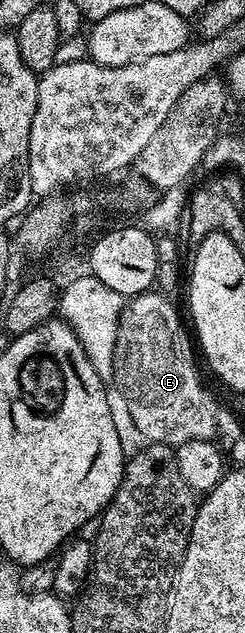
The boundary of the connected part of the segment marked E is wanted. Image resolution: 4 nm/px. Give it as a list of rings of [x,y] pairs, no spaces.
[[[151,290],[148,292],[141,292],[139,296],[131,296],[129,297],[128,303],[125,305],[125,308],[122,311],[122,314],[119,318],[119,328],[116,330],[116,342],[115,342],[115,354],[114,354],[114,365],[113,365],[113,387],[118,387],[118,392],[120,395],[122,395],[122,400],[124,403],[126,403],[126,408],[128,411],[130,411],[130,420],[132,423],[135,424],[136,427],[138,427],[138,432],[142,436],[147,436],[145,439],[149,441],[151,444],[168,444],[171,446],[177,446],[179,444],[183,444],[184,442],[188,442],[189,440],[208,440],[213,441],[215,437],[218,435],[218,429],[220,427],[220,421],[218,421],[218,412],[216,409],[214,409],[214,400],[212,397],[209,396],[208,393],[206,393],[206,388],[204,385],[202,385],[202,380],[200,377],[198,377],[198,364],[196,361],[194,361],[194,352],[196,356],[196,344],[195,341],[192,339],[191,333],[188,331],[186,333],[186,328],[184,325],[182,325],[182,320],[180,317],[178,317],[178,312],[176,309],[174,309],[174,304],[171,297],[169,295],[163,294],[162,292],[158,290]]]

